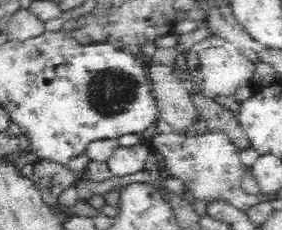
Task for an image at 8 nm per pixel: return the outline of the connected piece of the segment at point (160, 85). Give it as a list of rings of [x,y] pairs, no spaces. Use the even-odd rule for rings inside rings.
[[[151,65],[149,77],[157,100],[160,101],[161,118],[173,126],[175,135],[187,132],[196,122],[197,114],[193,99],[181,85],[175,69],[172,66]]]

